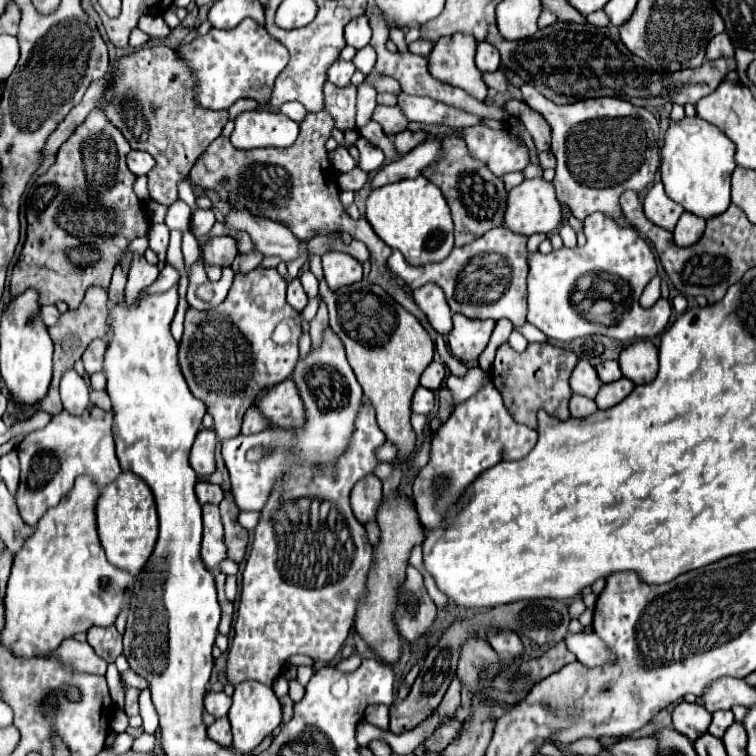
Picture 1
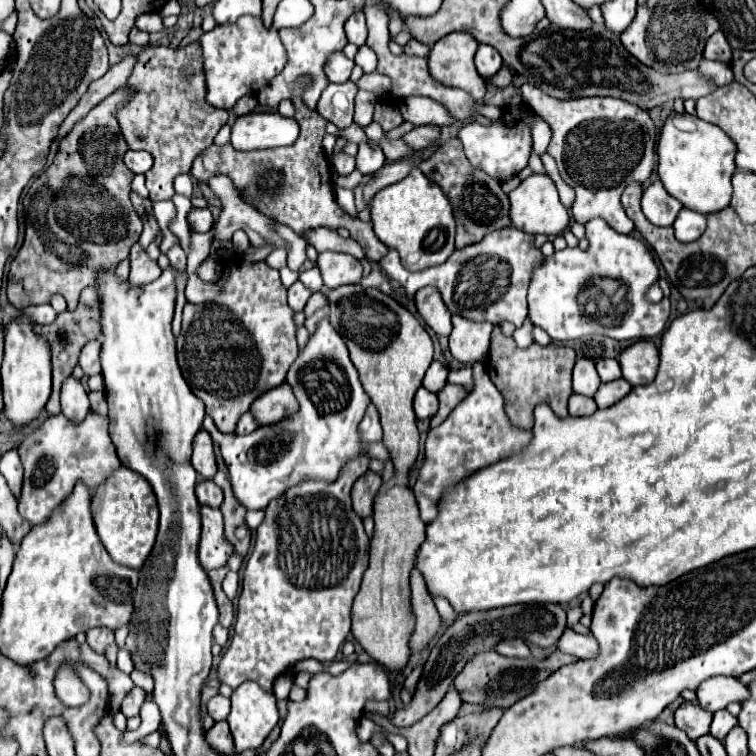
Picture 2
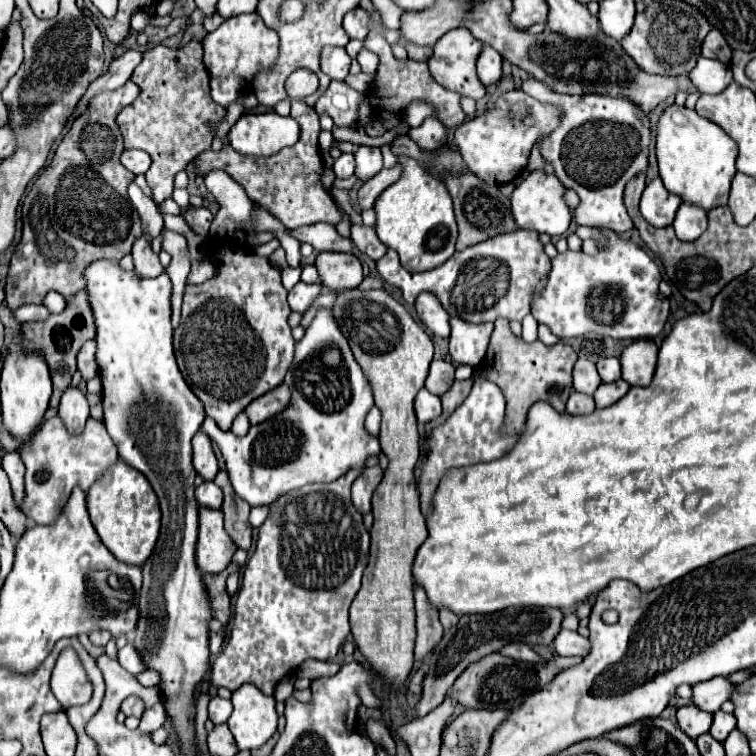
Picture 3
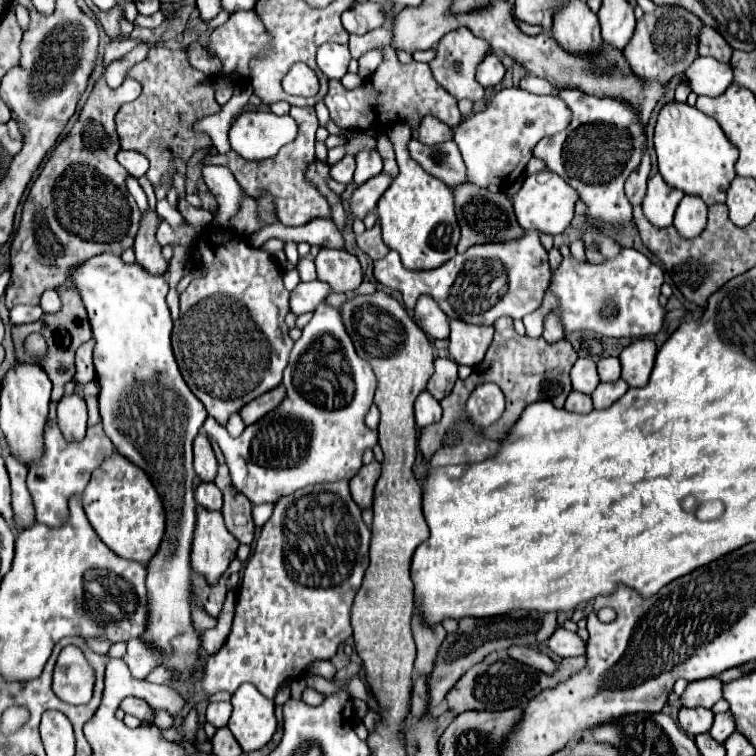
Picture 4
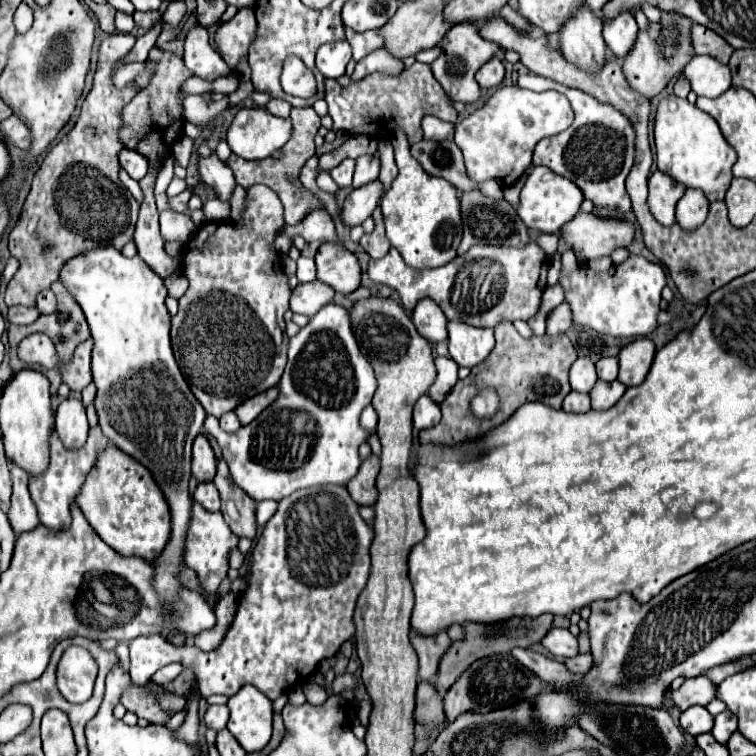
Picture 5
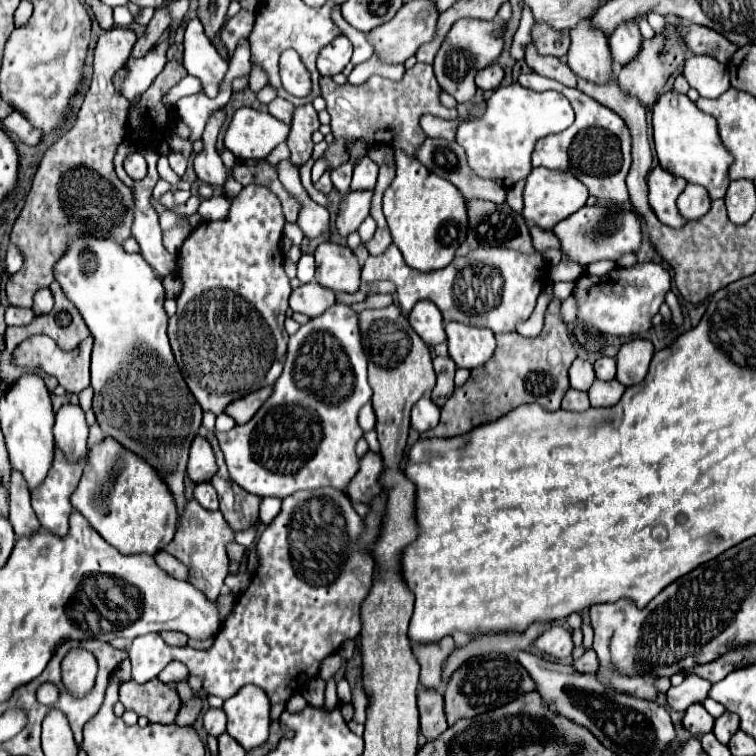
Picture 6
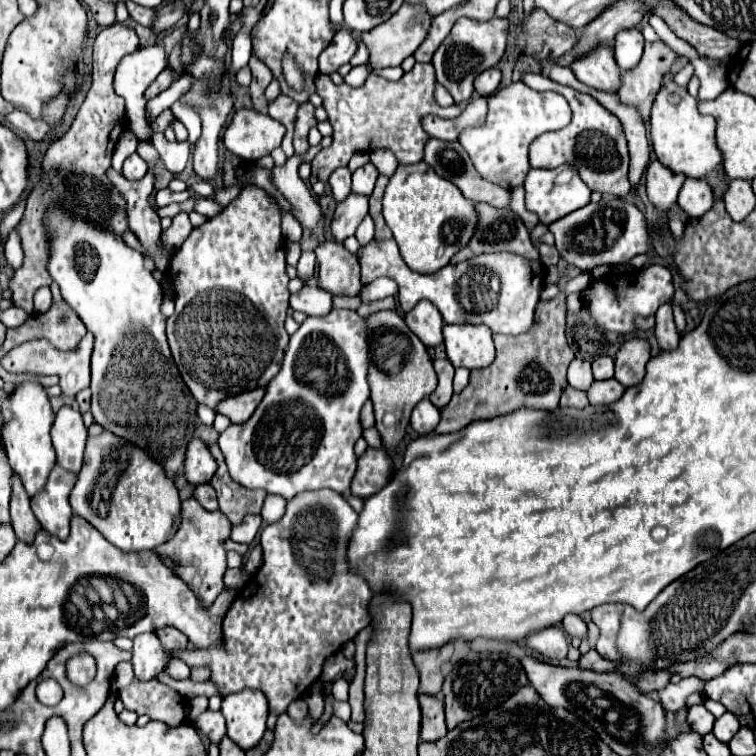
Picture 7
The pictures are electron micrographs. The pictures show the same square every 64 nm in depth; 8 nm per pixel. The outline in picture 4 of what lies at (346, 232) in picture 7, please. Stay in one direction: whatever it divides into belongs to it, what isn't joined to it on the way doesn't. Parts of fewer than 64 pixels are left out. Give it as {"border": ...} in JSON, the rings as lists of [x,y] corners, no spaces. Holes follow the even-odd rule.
{"border":[[[378,174],[378,176],[370,178],[364,186],[358,186],[354,190],[352,198],[350,198],[350,214],[352,214],[352,218],[364,220],[364,216],[376,208],[380,196],[390,186],[390,182],[392,182],[390,176]]]}

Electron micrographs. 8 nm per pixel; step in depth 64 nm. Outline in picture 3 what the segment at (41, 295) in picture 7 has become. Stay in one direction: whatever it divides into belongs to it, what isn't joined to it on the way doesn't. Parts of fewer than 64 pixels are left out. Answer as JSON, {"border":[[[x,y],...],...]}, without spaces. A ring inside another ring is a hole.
{"border":[[[48,292],[48,296],[44,298],[44,306],[46,306],[52,314],[60,314],[60,312],[64,310],[66,302],[64,302],[64,296],[62,296],[62,294],[58,294],[58,292]]]}

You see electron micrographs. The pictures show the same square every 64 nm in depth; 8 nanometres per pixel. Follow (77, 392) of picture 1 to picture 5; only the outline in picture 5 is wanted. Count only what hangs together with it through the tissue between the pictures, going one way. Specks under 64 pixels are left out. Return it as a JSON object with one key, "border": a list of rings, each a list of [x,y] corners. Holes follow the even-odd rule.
{"border":[[[66,398],[56,410],[56,434],[68,450],[82,448],[88,436],[86,410],[80,400]]]}

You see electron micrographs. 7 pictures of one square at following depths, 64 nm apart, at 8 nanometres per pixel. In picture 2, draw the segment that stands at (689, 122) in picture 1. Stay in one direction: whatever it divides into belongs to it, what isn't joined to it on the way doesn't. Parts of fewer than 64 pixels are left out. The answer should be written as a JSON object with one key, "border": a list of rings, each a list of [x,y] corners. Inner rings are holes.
{"border":[[[674,110],[664,120],[658,138],[658,174],[670,196],[678,198],[686,206],[680,210],[674,222],[676,238],[680,242],[698,240],[706,230],[704,214],[718,212],[730,204],[730,194],[732,194],[730,178],[736,170],[734,156],[736,156],[736,144],[718,126],[700,120],[698,116],[686,112],[678,114]]]}

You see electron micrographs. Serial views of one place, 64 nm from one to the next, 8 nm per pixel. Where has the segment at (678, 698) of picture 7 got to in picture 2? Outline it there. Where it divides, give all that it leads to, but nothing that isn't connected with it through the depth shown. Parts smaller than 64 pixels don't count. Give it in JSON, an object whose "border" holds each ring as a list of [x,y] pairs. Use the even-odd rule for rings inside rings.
{"border":[[[714,676],[712,680],[700,684],[696,696],[698,696],[698,704],[704,710],[716,712],[726,708],[730,702],[744,702],[748,698],[748,688],[736,678]]]}

